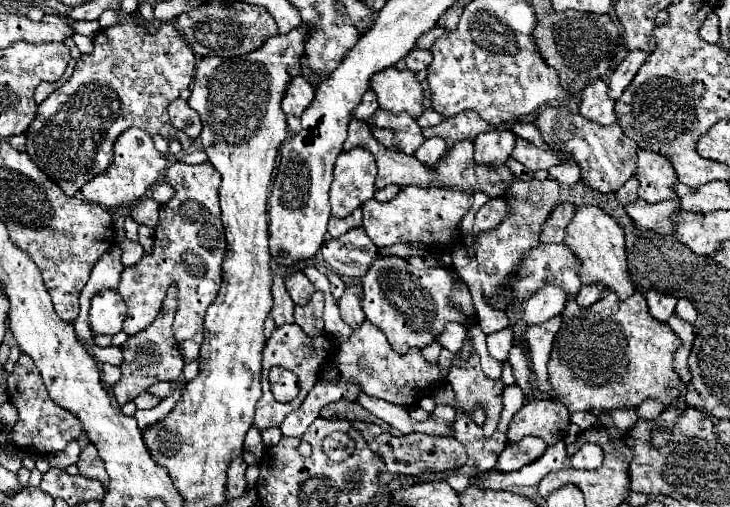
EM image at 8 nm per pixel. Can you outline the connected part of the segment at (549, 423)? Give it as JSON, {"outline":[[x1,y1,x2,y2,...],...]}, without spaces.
{"outline":[[531,400,511,420,507,440,519,442,525,436,539,436,547,444,555,444,567,436,569,410,561,402]]}

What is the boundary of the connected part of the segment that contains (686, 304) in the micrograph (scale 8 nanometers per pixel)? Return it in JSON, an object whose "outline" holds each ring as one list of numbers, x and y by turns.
{"outline":[[681,298,681,300,677,302,677,308,675,308,675,314,677,314,677,316,679,316,681,320,689,322,689,324,693,324,693,322,695,322,695,318,697,318,697,312,695,312,693,304,691,304,689,300,685,300,685,298]]}

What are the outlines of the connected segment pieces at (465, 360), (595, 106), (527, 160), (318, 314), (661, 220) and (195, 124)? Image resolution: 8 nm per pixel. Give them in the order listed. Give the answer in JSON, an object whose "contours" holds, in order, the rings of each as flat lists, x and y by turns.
{"contours":[[[465,338,463,342,463,348,455,354,453,358,453,364,451,364,451,370,449,370,449,384,453,386,455,394,457,394,457,402,459,406,463,406,465,410,471,410,475,406,481,406,485,408,487,412,487,422,483,424,483,434,485,436,491,436,499,424,499,416,501,416,501,394,503,394,503,388,505,384,501,380,487,380,487,376,483,376,483,370,481,370,481,362,479,362,479,354,475,352,473,348,473,342,469,338]],[[591,80,587,88,581,92,581,104,579,104,579,114,599,122,599,124,615,124,615,100,607,96,607,84,603,80]],[[517,138,517,146,513,150,513,158,523,162,529,170,549,170,551,166,557,166,561,160,557,154,551,154,551,152,545,152,541,148,537,148,535,144,523,140,523,138]],[[315,292,307,306,295,306,295,324,299,324,307,336,323,332,323,292]],[[635,200,625,206,625,212,633,220,633,226,639,232,651,230,657,234,671,234,675,224,671,216,679,212,679,200,663,200,657,204,649,204,645,200]],[[181,98,173,100,169,104,169,118,171,118,171,124,177,128,177,130,183,130,187,136,191,138,197,138,201,134,201,120,199,120,199,114,189,108,189,104]]]}

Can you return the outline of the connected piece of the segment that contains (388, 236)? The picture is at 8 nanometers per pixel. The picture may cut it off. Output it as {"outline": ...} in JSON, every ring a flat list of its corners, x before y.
{"outline":[[405,186,391,202,385,202,385,204,381,204,377,200,365,202,363,204,363,228,367,230,367,234,375,246,393,246,397,242,409,242,409,244,423,244,429,250,451,252,458,244,458,241,451,240,460,236,461,220,471,210,471,206,473,206,471,192,463,192,457,188,441,188,441,186,429,186,429,188]]}

